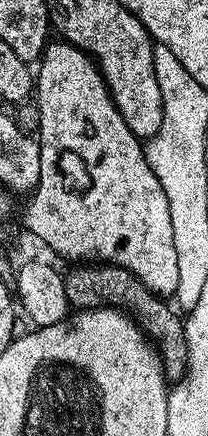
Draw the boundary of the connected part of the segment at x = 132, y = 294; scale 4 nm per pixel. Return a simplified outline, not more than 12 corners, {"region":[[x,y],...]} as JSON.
{"region":[[128,268],[63,272],[72,309],[118,308],[153,341],[168,381],[187,371],[180,313]]}

